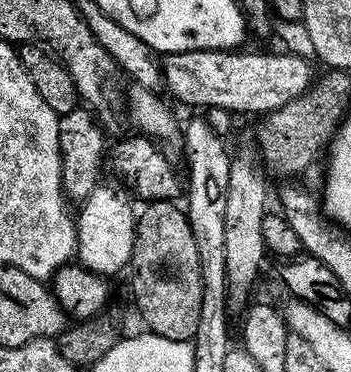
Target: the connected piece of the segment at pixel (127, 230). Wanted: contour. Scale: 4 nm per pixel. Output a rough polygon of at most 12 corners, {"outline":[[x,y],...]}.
{"outline":[[96,186],[75,215],[75,257],[90,272],[129,269],[137,211]]}

